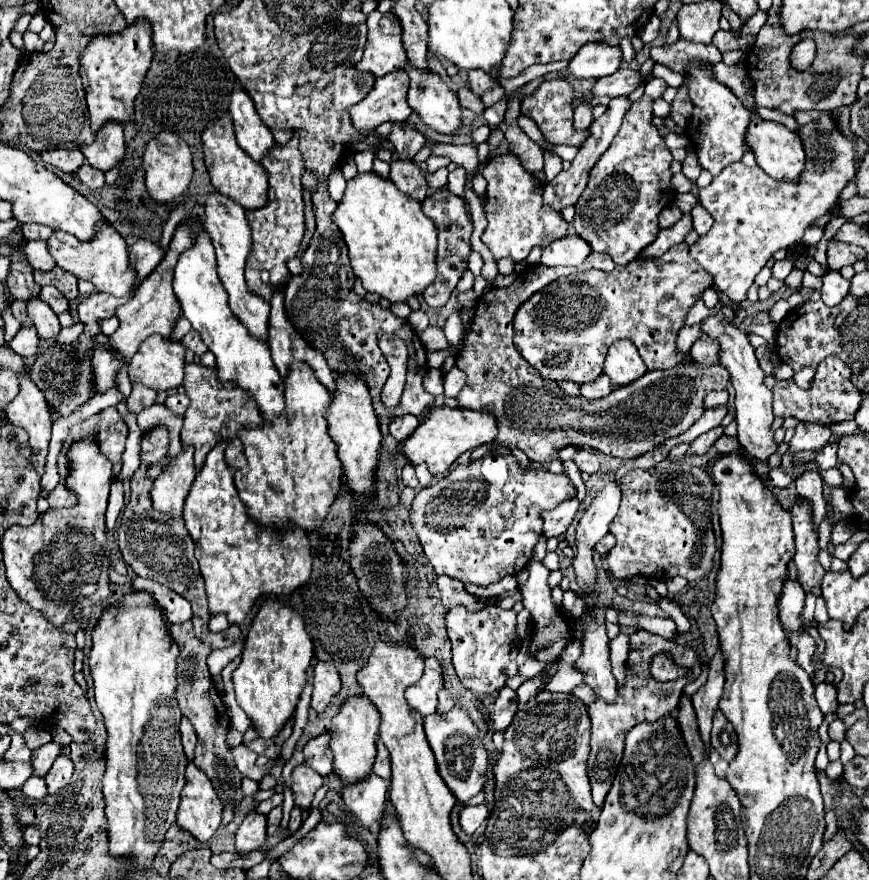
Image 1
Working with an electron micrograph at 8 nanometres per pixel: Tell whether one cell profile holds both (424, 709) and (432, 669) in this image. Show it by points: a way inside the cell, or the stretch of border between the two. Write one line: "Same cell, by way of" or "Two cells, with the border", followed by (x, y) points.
Same cell, by way of (425, 689)

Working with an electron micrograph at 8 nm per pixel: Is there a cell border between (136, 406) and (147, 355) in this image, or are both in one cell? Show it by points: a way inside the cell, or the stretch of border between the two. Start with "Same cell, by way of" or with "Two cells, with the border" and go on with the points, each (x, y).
Two cells, with the border (132, 381), (140, 381), (142, 384), (145, 384), (148, 388), (153, 388), (157, 393)

